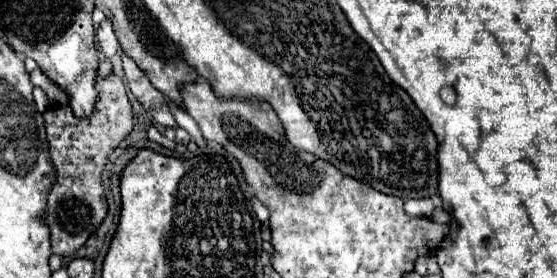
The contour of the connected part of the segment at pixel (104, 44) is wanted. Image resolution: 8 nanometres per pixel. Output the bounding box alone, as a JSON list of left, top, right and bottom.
[97,18,119,58]

